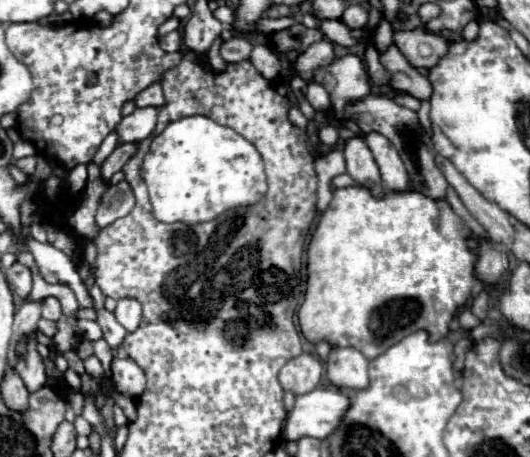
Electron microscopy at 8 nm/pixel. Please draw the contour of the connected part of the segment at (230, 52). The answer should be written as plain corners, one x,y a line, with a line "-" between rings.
232,36
232,38
230,38
228,42
224,42
222,48
220,48
220,56
222,56
228,64
248,60
248,58
250,58
250,52
252,52
252,44
250,44
244,36

